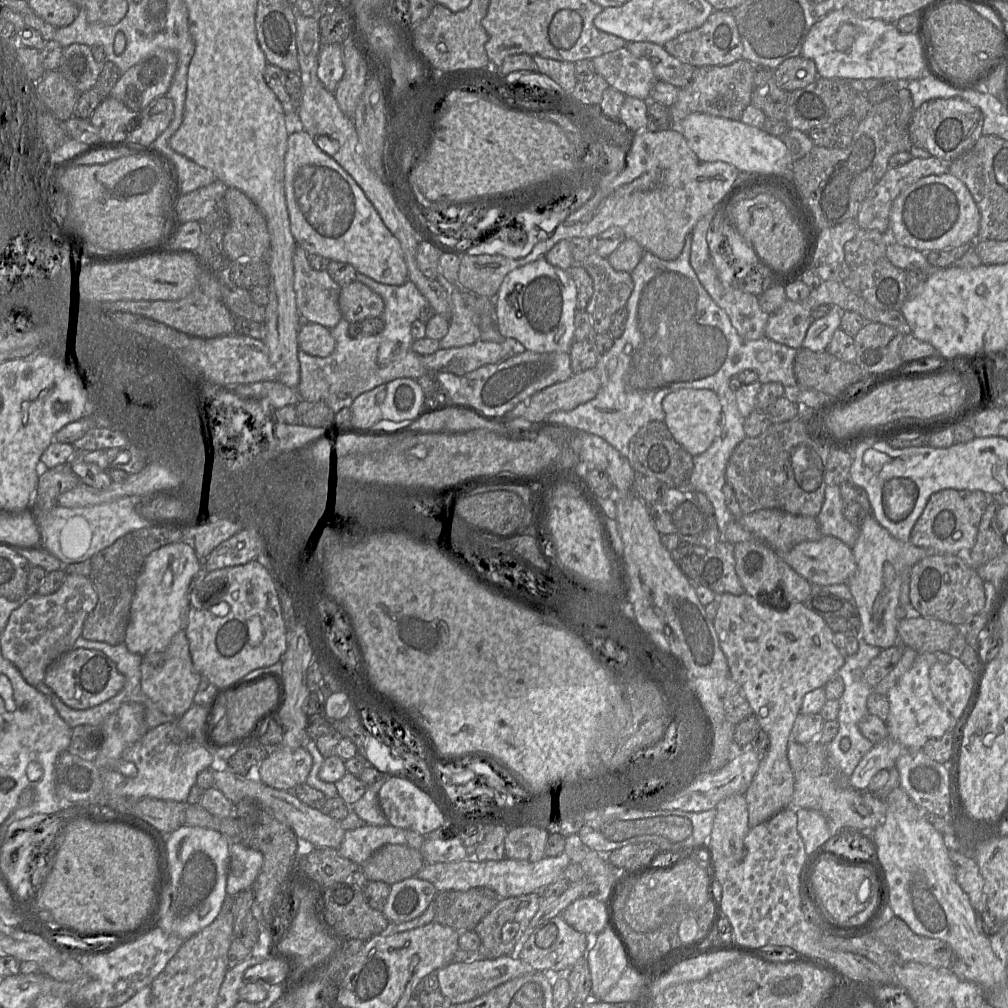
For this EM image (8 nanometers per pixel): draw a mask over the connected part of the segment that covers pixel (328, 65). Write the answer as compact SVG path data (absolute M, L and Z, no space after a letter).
M342 44L323 45L319 53L317 75L324 87L334 93L344 73Z

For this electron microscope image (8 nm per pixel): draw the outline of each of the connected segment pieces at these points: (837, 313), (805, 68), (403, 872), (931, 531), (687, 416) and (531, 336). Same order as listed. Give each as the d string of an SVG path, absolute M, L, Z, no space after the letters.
M833 305L828 315L812 321L802 343L802 348L814 352L827 351L834 332L840 328L842 313L843 310L839 306Z
M802 56L785 60L773 74L777 86L788 93L804 88L818 78L815 63Z
M386 844L376 850L361 866L360 870L371 881L382 881L389 885L416 875L425 860L420 850L403 844Z
M943 489L931 495L915 523L910 542L936 554L963 556L975 546L979 525L990 496L982 491Z
M680 389L662 401L665 424L674 439L693 457L704 453L713 443L721 421L722 407L718 396L708 389Z
M545 257L509 272L494 296L498 330L525 350L569 353L574 341L577 289L568 271L550 265Z

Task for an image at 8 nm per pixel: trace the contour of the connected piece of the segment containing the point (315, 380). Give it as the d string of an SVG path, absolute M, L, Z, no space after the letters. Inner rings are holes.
M358 272L356 273L355 281L371 288L382 298L384 310L380 318L384 322L383 330L375 335L350 336L348 332L348 326L350 323L344 318L341 318L339 323L330 329L335 340L335 349L329 356L317 357L311 356L302 350L299 350L298 352L300 381L297 391L300 400L323 402L334 412L338 412L342 408L350 407L357 396L372 390L383 383L397 378L418 379L429 373L420 362L420 356L422 355L415 353L412 349L414 339L411 334L411 324L415 320L418 320L421 309L426 305L429 305L416 285L410 280L407 280L403 285L399 286L382 284Z

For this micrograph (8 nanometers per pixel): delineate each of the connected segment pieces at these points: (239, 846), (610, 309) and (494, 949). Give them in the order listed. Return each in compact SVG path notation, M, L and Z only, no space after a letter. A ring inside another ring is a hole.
M231 841L226 883L227 895L237 896L242 891L252 888L262 865L261 852L240 841Z
M590 254L581 263L593 281L593 295L585 309L596 334L608 332L613 315L626 307L633 291L633 280L627 272L616 271L608 260Z
M539 893L501 898L495 907L474 928L474 932L481 940L481 945L474 958L496 959L510 955L516 943L528 928L531 919L537 913L539 906Z

